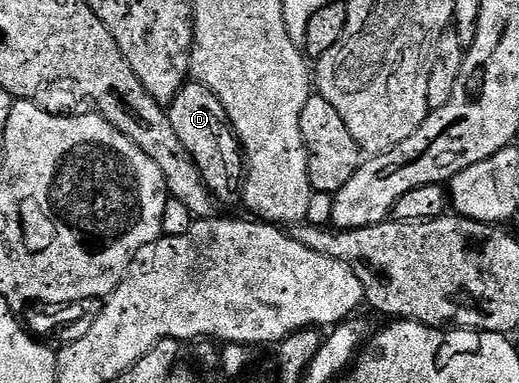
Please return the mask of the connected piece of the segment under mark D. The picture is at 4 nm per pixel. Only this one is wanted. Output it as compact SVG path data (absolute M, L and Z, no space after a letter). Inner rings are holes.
M196 81L186 82L169 104L167 111L172 128L184 147L191 153L204 183L218 202L231 203L240 198L243 189L245 162L240 142L222 103L207 86Z

